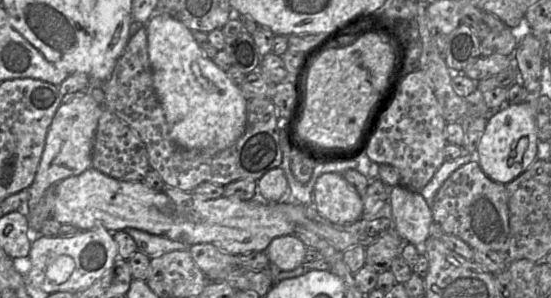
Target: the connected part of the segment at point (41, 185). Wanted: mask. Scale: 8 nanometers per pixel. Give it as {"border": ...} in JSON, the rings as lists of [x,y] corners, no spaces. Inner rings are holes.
{"border":[[[90,94],[59,105],[46,134],[45,146],[34,181],[28,188],[29,209],[37,205],[48,188],[91,167],[94,137],[101,113],[101,107]]]}

